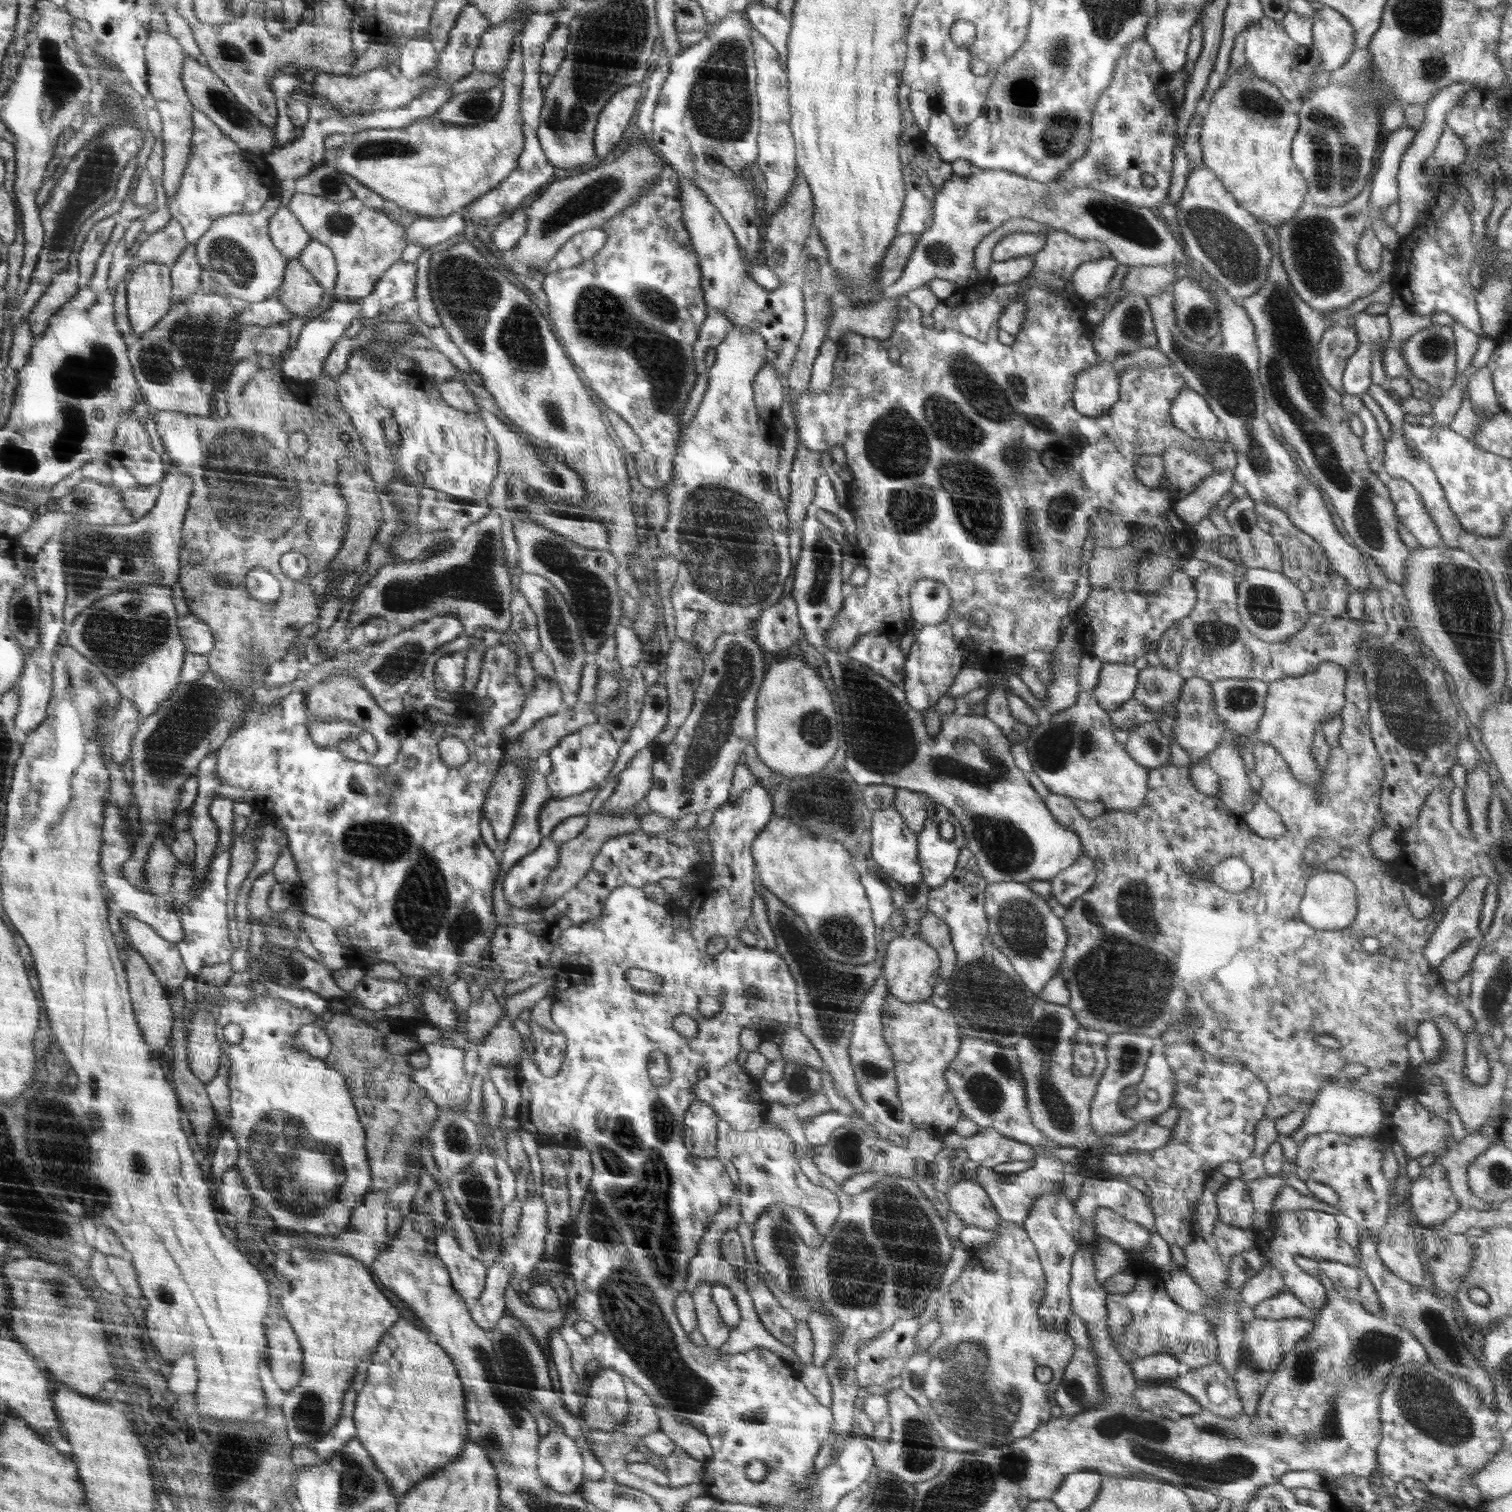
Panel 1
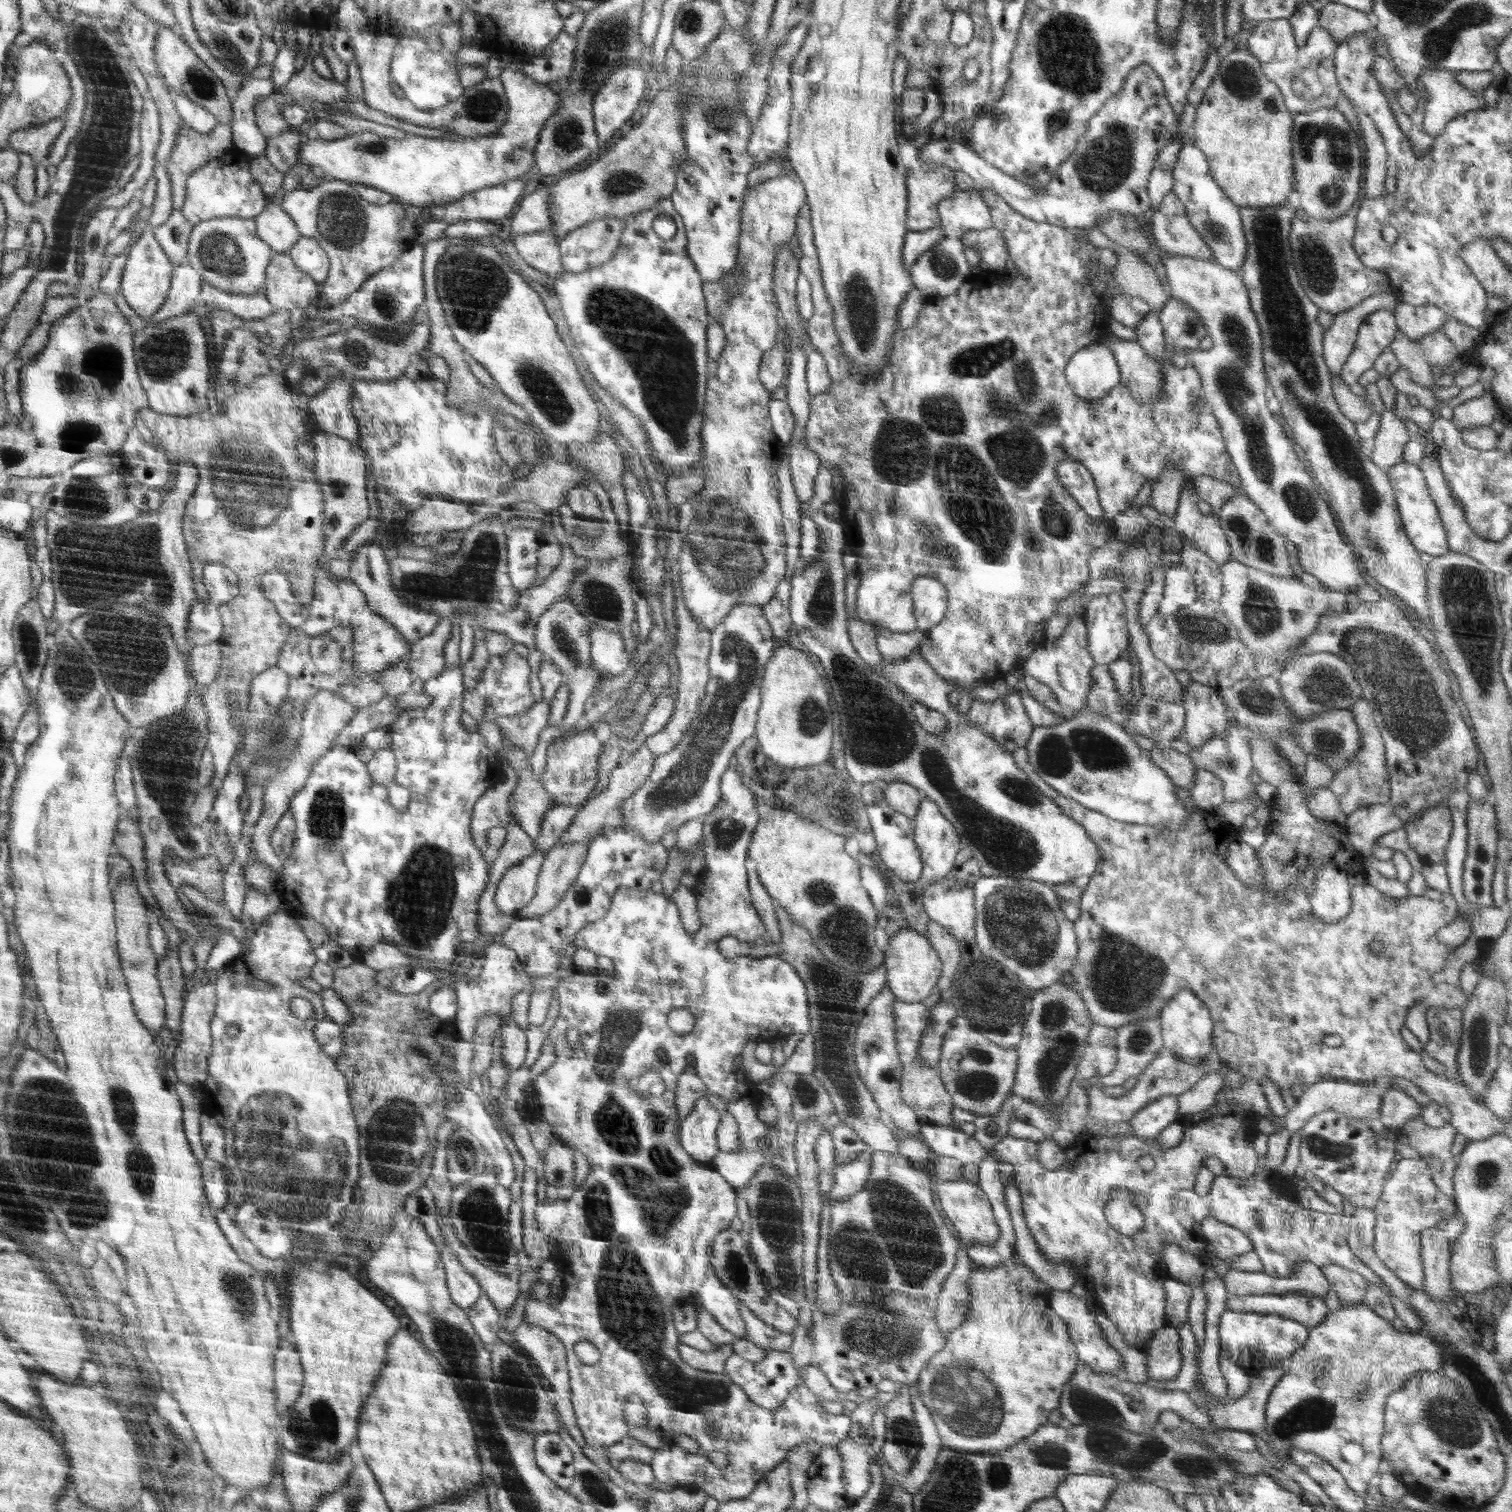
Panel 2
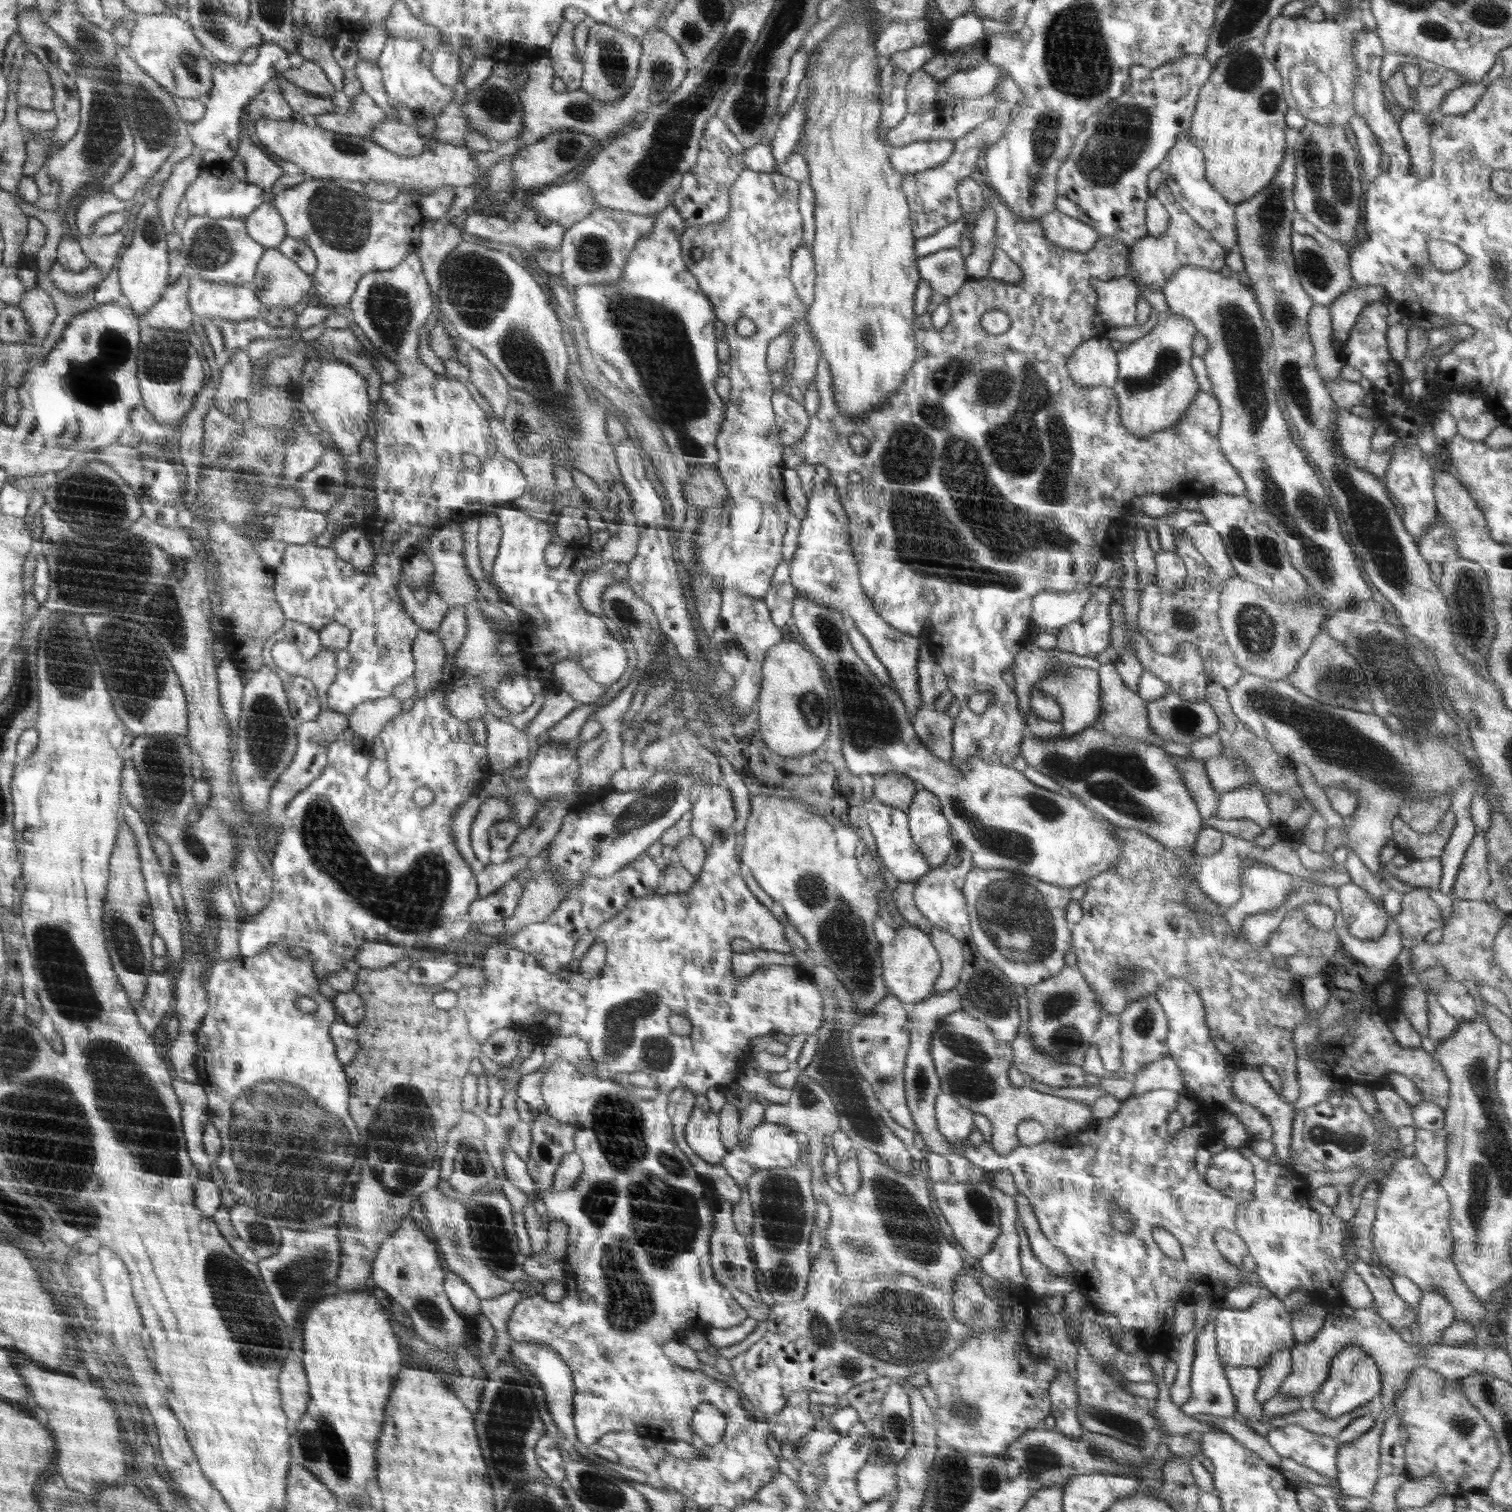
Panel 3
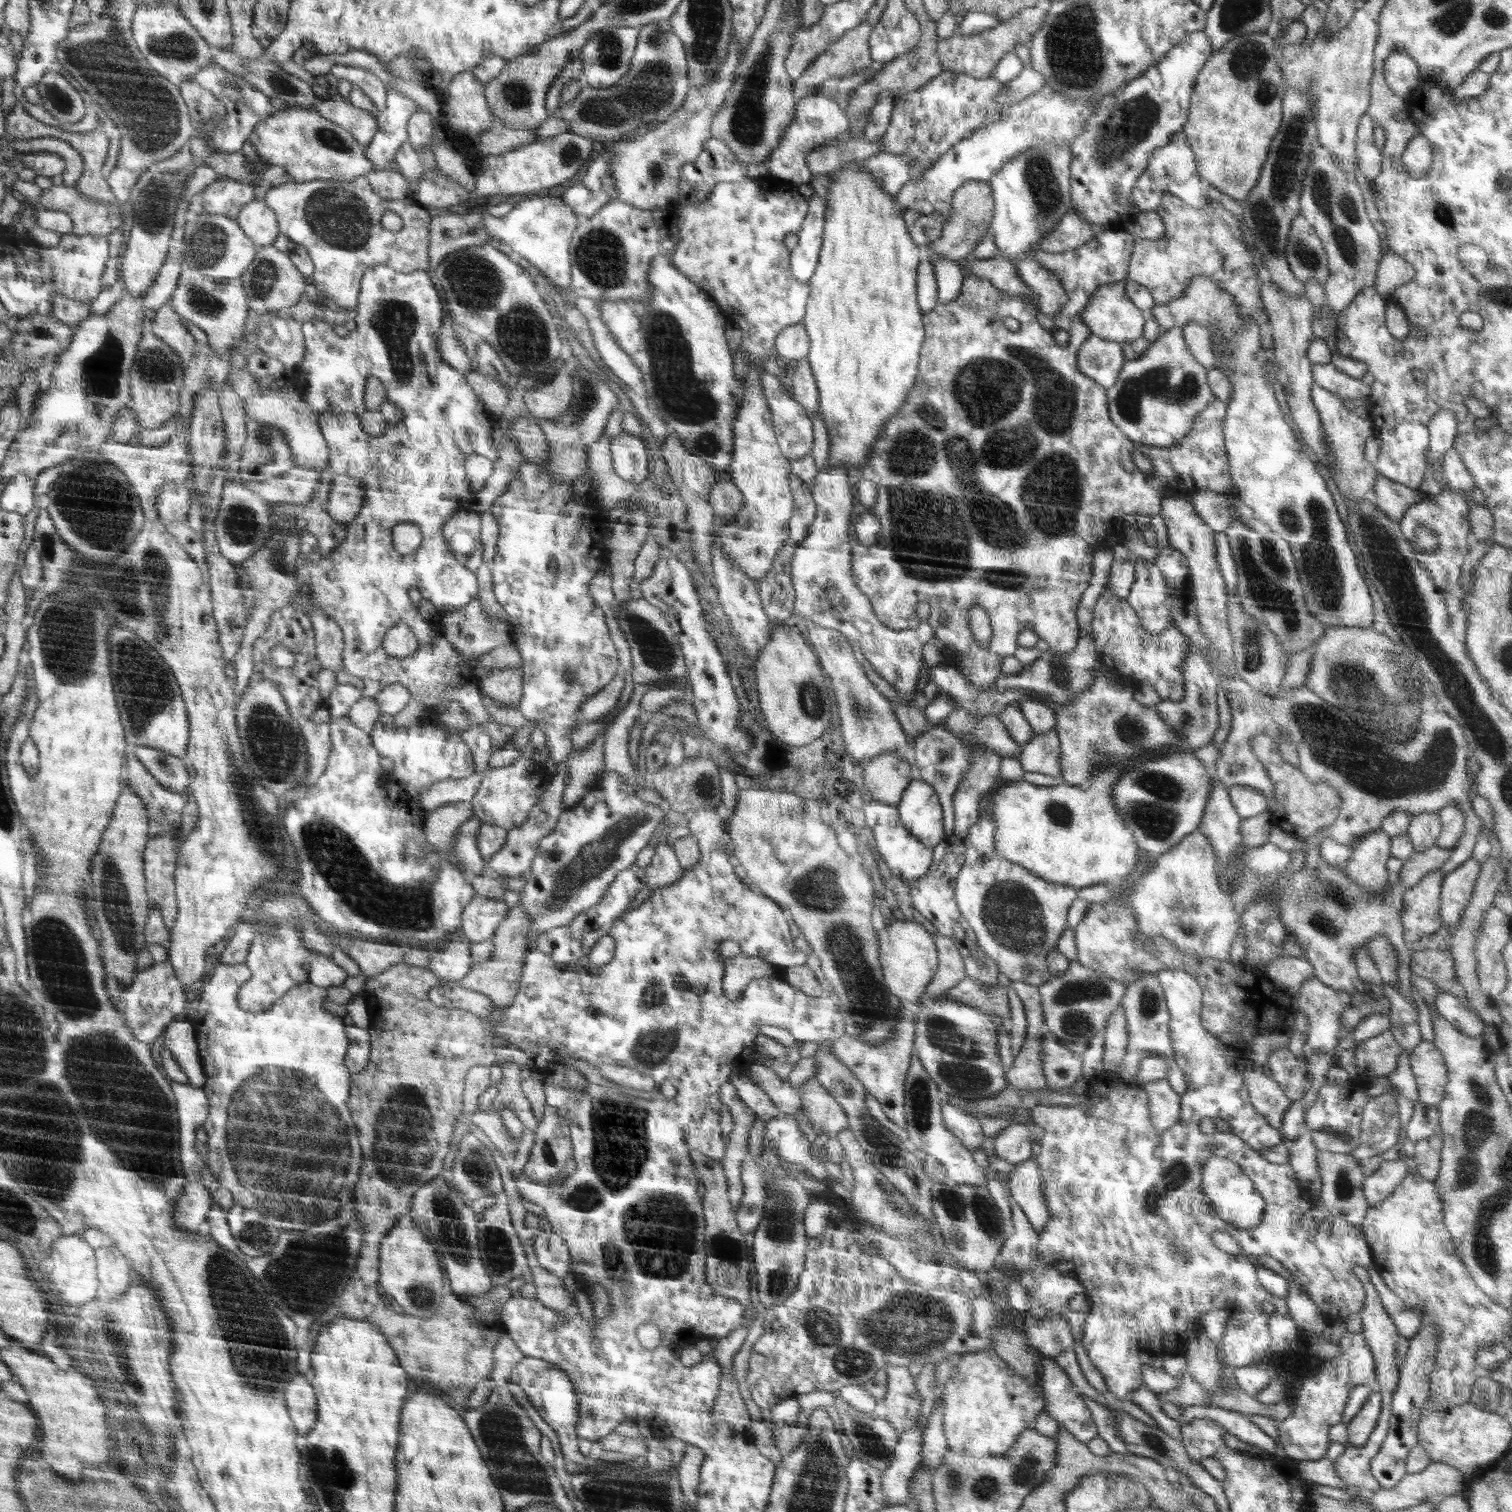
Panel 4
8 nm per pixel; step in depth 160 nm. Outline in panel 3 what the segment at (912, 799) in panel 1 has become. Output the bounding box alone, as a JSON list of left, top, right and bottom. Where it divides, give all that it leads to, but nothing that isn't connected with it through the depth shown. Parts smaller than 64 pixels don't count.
[872,773,917,812]

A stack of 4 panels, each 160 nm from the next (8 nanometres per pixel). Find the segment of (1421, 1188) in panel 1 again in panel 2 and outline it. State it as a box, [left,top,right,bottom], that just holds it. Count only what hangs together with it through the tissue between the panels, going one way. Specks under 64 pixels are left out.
[1051,698,1508,1200]

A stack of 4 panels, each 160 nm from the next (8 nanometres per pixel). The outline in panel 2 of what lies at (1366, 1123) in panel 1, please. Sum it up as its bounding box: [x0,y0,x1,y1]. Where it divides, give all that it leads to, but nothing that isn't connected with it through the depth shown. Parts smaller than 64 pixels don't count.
[1283,1077,1394,1134]

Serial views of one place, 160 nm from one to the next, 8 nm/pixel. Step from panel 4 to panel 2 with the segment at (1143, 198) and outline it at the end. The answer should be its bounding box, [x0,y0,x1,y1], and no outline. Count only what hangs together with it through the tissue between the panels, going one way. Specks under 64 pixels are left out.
[1172,144,1247,273]

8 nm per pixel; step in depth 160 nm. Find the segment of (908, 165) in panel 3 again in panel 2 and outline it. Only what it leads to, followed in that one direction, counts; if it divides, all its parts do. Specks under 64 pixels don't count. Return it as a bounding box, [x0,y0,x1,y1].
[915,64,1195,229]

